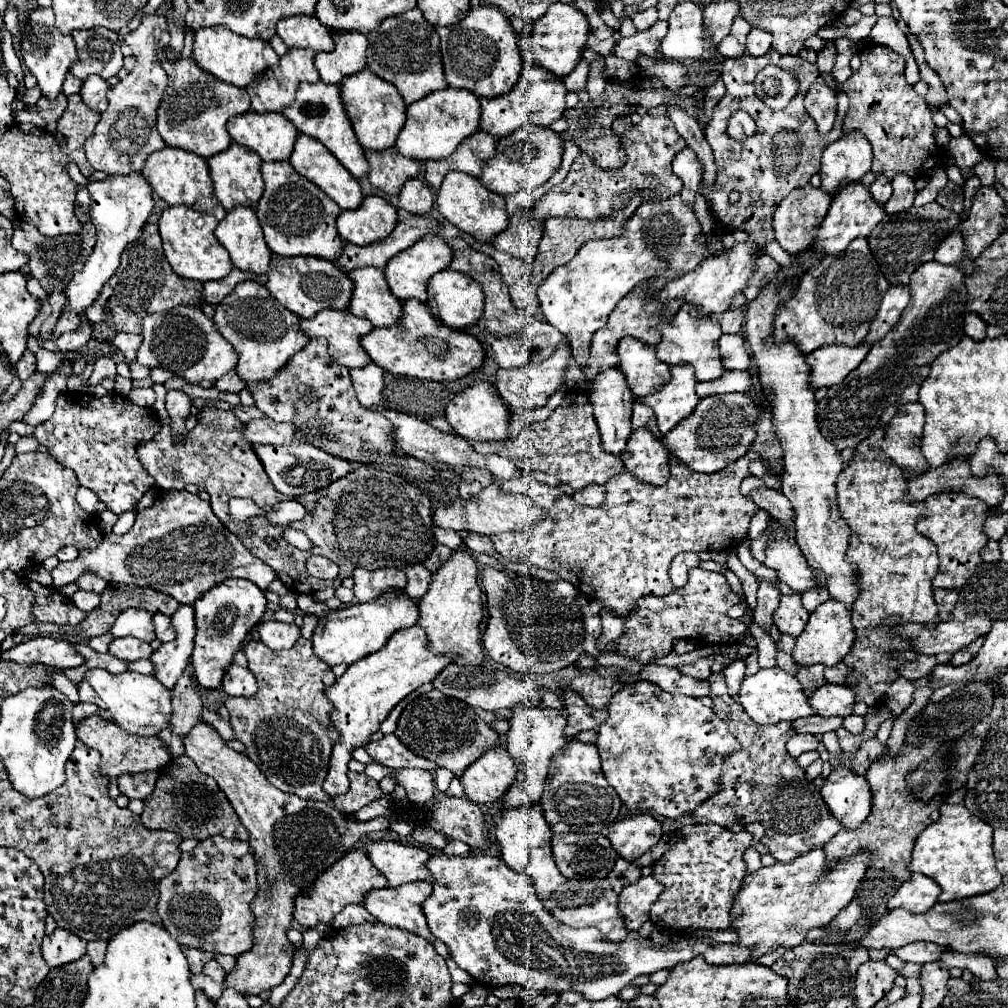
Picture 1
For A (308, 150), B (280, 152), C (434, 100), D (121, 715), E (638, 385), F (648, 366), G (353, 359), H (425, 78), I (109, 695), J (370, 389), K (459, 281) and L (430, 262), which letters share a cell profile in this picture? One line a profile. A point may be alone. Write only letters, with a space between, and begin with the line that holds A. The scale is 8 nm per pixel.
A
B
C
D I
E F
G
H
J
K
L

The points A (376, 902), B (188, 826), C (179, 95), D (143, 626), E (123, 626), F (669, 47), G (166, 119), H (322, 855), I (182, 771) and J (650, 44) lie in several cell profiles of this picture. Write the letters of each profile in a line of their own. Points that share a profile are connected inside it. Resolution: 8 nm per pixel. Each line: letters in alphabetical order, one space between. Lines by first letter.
A
B I
C G
D E
F
H
J

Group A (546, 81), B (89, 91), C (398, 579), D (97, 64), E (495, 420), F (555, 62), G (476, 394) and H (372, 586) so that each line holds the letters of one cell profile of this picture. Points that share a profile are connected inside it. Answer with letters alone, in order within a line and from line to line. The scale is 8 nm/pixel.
A
B
C H
D
E G
F

